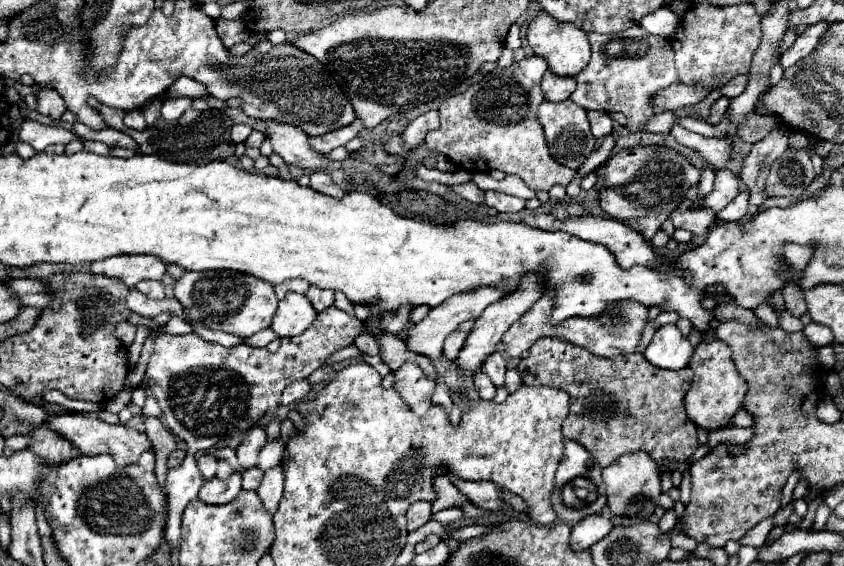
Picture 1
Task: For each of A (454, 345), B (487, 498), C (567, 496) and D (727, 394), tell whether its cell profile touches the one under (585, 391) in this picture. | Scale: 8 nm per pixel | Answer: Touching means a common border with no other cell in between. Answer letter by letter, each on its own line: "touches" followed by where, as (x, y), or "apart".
A: apart
B: apart
C: touches (585, 449)
D: touches (685, 396)

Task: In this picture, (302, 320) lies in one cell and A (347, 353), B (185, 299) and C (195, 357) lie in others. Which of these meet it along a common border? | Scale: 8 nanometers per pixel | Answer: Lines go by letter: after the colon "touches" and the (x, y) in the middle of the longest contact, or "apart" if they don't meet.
A: apart
B: touches (275, 314)
C: touches (302, 331)

